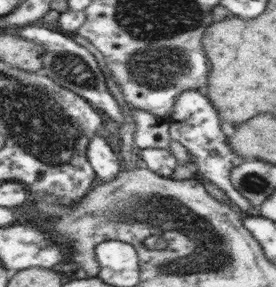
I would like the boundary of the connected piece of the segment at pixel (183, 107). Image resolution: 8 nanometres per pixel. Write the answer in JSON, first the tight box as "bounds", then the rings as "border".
{"bounds":[166,89,256,214],"border":[[[186,89],[180,93],[180,97],[176,99],[174,108],[166,119],[169,124],[169,132],[173,141],[178,141],[186,147],[187,151],[194,157],[195,167],[193,169],[195,178],[203,183],[212,183],[216,185],[220,191],[224,191],[228,195],[232,204],[244,214],[253,214],[256,207],[250,205],[248,199],[242,197],[240,191],[234,189],[232,179],[230,179],[230,170],[240,165],[242,157],[236,155],[230,145],[228,139],[224,137],[224,133],[220,131],[218,123],[217,111],[210,104],[210,100],[206,98],[204,93],[196,91],[196,89]]]}

